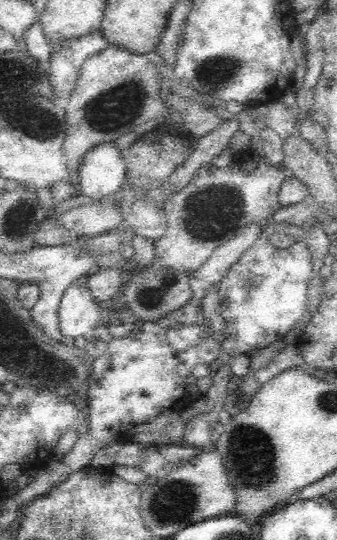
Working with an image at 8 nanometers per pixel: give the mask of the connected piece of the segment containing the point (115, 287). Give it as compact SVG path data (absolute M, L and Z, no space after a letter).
M96 269L90 277L84 279L92 297L100 305L110 305L116 297L120 297L120 291L124 289L120 273L122 269Z

